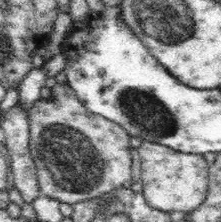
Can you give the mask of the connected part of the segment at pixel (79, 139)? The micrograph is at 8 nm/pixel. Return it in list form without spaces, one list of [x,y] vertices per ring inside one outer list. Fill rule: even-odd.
[[[55,85],[41,96],[29,116],[29,149],[36,165],[38,187],[47,197],[74,205],[108,194],[130,183],[132,166],[130,137],[115,122],[95,115],[83,106],[69,85]]]

